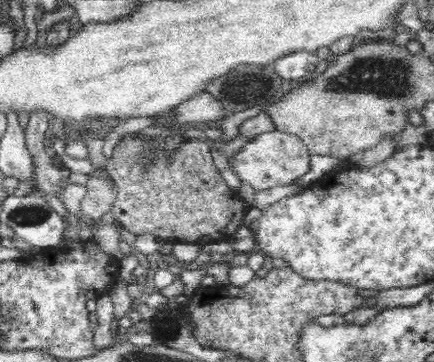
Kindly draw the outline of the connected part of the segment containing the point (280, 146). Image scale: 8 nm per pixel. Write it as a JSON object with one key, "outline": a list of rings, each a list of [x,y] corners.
{"outline":[[[273,130],[255,136],[251,142],[239,148],[239,152],[230,158],[228,163],[240,180],[250,184],[254,191],[267,190],[273,186],[291,184],[306,175],[310,171],[310,154],[297,136]]]}

